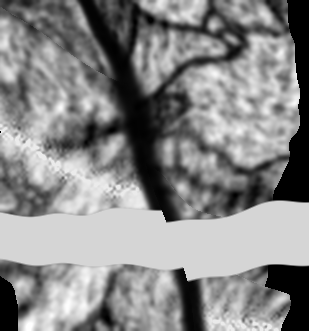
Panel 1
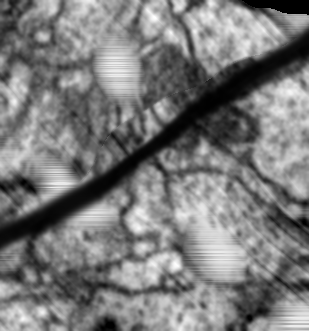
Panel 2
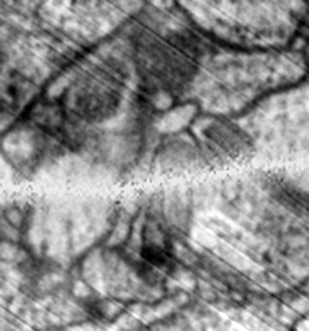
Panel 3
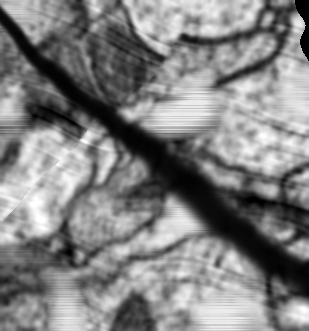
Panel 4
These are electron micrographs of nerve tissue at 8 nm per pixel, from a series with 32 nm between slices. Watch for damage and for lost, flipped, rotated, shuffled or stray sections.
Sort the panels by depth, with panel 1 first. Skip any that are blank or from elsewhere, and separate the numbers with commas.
1, 2, 4, 3

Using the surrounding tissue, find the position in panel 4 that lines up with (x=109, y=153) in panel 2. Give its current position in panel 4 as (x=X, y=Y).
(x=76, y=127)

